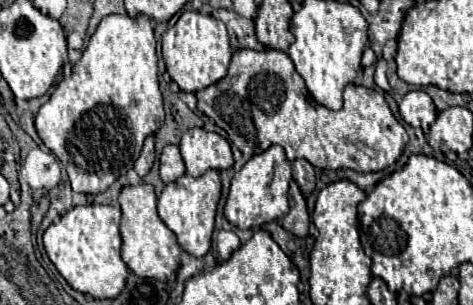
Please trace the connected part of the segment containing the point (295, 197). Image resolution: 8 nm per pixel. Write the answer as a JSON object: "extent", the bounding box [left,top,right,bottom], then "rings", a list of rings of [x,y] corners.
{"extent":[281,183,309,237],"rings":[[[291,183],[289,189],[289,213],[281,219],[281,225],[285,231],[289,231],[295,237],[307,237],[309,235],[309,211],[305,205],[305,197],[301,195],[297,183]]]}

